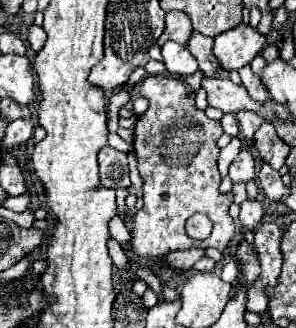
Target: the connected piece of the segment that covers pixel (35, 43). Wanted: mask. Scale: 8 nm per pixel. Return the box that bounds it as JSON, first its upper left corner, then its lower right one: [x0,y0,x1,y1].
[27,25,45,53]

